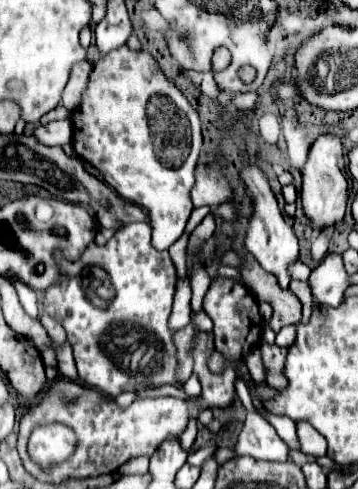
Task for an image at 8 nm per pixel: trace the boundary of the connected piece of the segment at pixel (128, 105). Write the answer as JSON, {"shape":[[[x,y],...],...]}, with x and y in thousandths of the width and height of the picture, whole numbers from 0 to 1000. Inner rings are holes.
{"shape":[[[335,94],[335,102],[302,106],[263,131],[246,155],[246,176],[229,188],[229,204],[201,233],[201,258],[201,299],[212,315],[235,331],[251,331],[263,344],[274,344],[291,360],[291,372],[313,380],[346,409],[408,425],[425,450],[425,503],[436,511],[469,511],[508,483],[525,442],[542,425],[525,397],[542,380],[542,344],[564,303],[553,229],[486,176],[486,168],[453,151],[425,110],[402,102],[374,106],[358,94]],[[430,192],[458,192],[475,200],[486,221],[497,221],[497,241],[514,233],[520,254],[536,254],[531,262],[514,262],[514,270],[497,270],[497,278],[508,274],[514,282],[514,303],[503,303],[492,344],[458,339],[430,319],[408,237],[413,200]]]}

